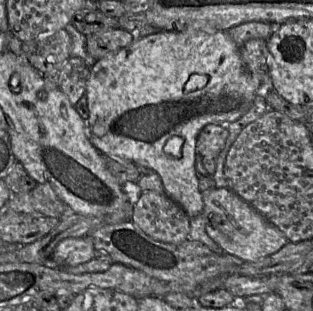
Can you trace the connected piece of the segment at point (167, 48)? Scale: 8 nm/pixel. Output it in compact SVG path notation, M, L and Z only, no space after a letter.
M159 31L135 39L129 46L99 59L91 67L85 93L89 110L86 134L102 155L151 168L161 177L164 193L193 218L202 214L204 207L195 170L198 134L208 124L226 126L237 121L264 88L266 85L253 79L244 68L240 46L227 31Z

